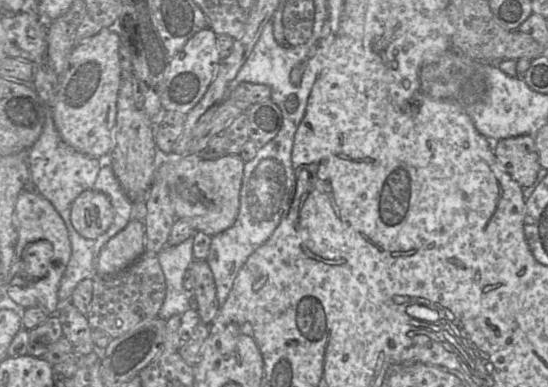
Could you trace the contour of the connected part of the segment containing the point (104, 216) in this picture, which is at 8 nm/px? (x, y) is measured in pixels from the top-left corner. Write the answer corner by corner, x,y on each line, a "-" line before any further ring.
98,190
82,192
72,203
70,220
84,238
95,240
111,226
114,209
109,197

